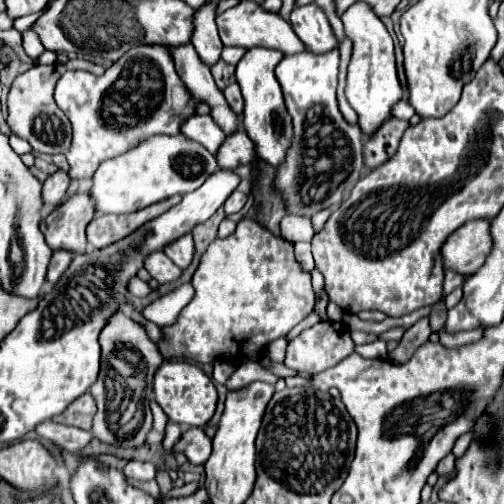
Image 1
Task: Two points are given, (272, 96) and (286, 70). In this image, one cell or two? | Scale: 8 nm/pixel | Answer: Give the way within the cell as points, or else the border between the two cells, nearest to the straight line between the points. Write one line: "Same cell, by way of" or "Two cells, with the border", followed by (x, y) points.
Two cells, with the border (277, 169), (284, 165), (294, 135), (293, 120), (292, 117), (289, 117), (280, 83), (275, 76), (276, 66), (285, 55)

